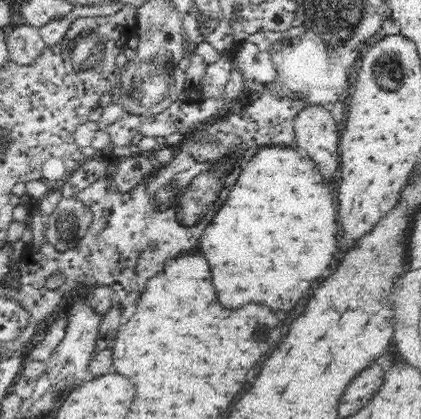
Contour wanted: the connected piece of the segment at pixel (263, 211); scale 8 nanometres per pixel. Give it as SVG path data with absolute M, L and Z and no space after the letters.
M263 147L265 149L259 148L253 157L249 157L251 161L241 171L225 205L217 211L217 219L205 229L199 247L211 265L213 285L221 305L241 307L245 303L263 303L271 309L289 311L313 291L313 281L317 283L323 279L323 273L319 271L329 269L329 263L339 255L337 207L333 205L329 187L323 185L323 175L317 165L297 147Z

